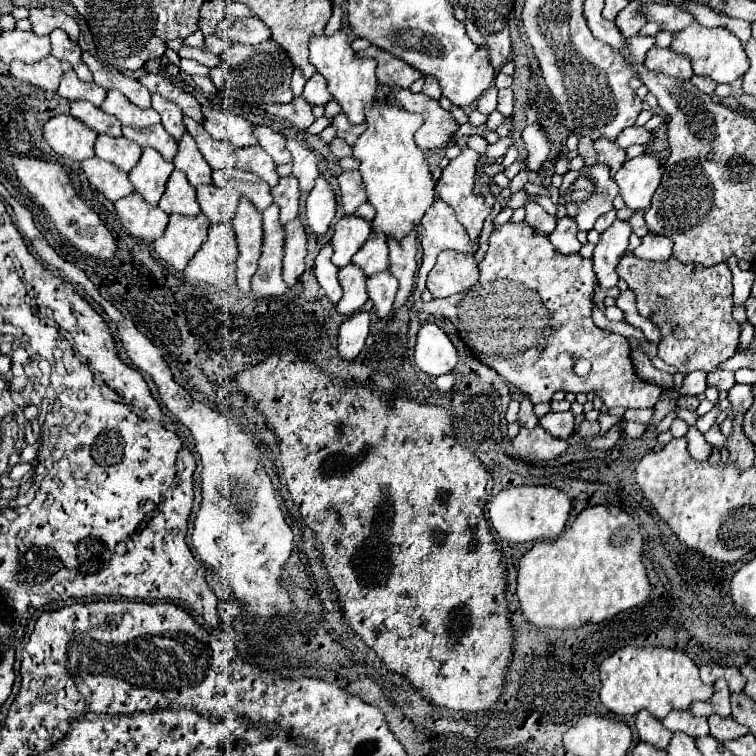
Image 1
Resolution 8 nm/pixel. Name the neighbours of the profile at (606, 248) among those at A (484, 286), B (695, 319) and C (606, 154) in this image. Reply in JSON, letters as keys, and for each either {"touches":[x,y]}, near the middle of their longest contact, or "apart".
{"A":{"touches":[594,271]},"B":{"touches":[618,262]},"C":"apart"}

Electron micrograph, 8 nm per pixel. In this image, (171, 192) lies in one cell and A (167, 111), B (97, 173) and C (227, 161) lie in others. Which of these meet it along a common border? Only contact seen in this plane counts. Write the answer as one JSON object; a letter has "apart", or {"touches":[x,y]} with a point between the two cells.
{"A":"apart","B":"apart","C":"apart"}

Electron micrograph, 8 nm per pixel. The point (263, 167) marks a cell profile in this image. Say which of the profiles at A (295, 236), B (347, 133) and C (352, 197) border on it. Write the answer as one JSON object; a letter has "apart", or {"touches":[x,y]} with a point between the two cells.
{"A":"apart","B":"apart","C":"apart"}

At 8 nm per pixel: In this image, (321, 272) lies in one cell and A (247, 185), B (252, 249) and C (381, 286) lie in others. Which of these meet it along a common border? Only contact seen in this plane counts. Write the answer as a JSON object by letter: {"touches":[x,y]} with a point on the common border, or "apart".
{"A":"apart","B":"apart","C":"apart"}

